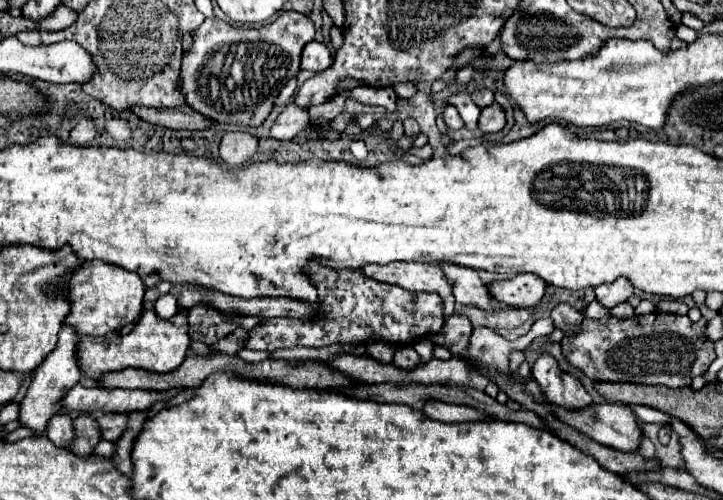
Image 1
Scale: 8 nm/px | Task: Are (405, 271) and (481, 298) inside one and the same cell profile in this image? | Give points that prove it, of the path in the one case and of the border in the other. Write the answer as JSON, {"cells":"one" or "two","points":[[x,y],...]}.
{"cells":"two","points":[[439,263],[442,272],[444,272],[444,274],[447,276],[448,282],[452,285],[453,293],[457,303]]}

